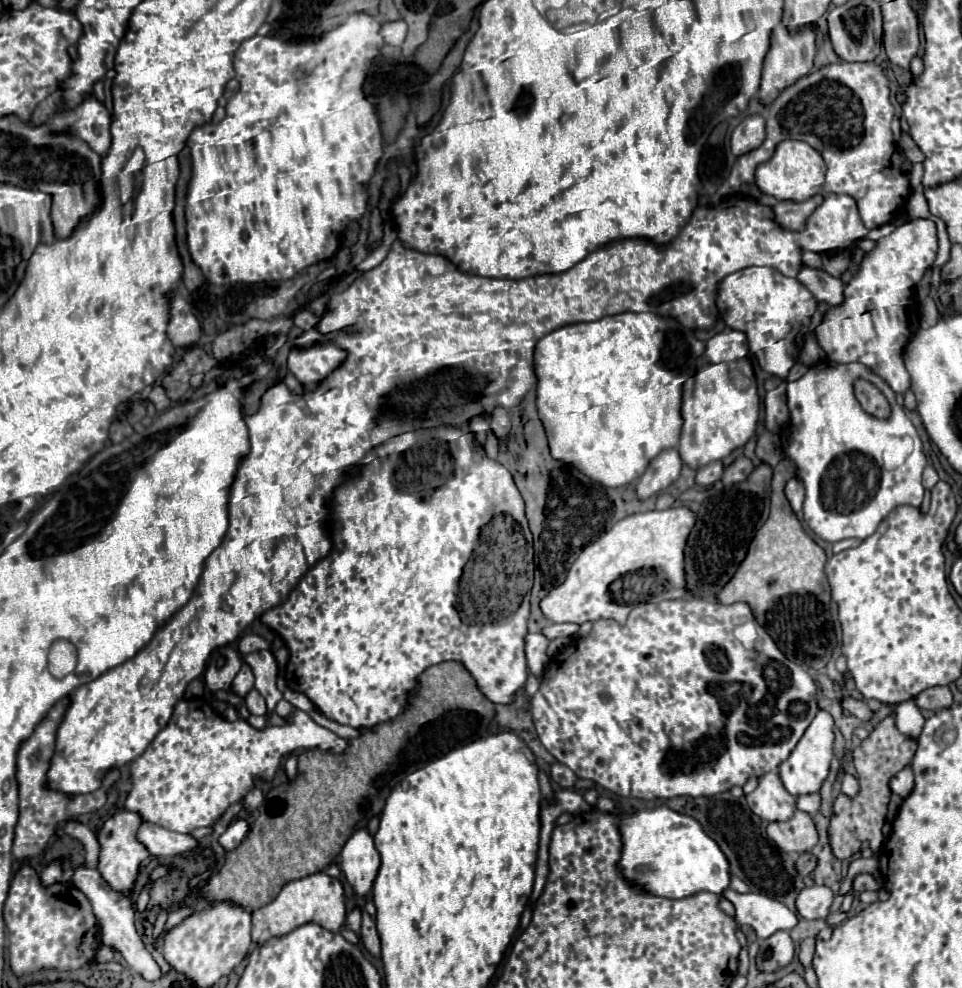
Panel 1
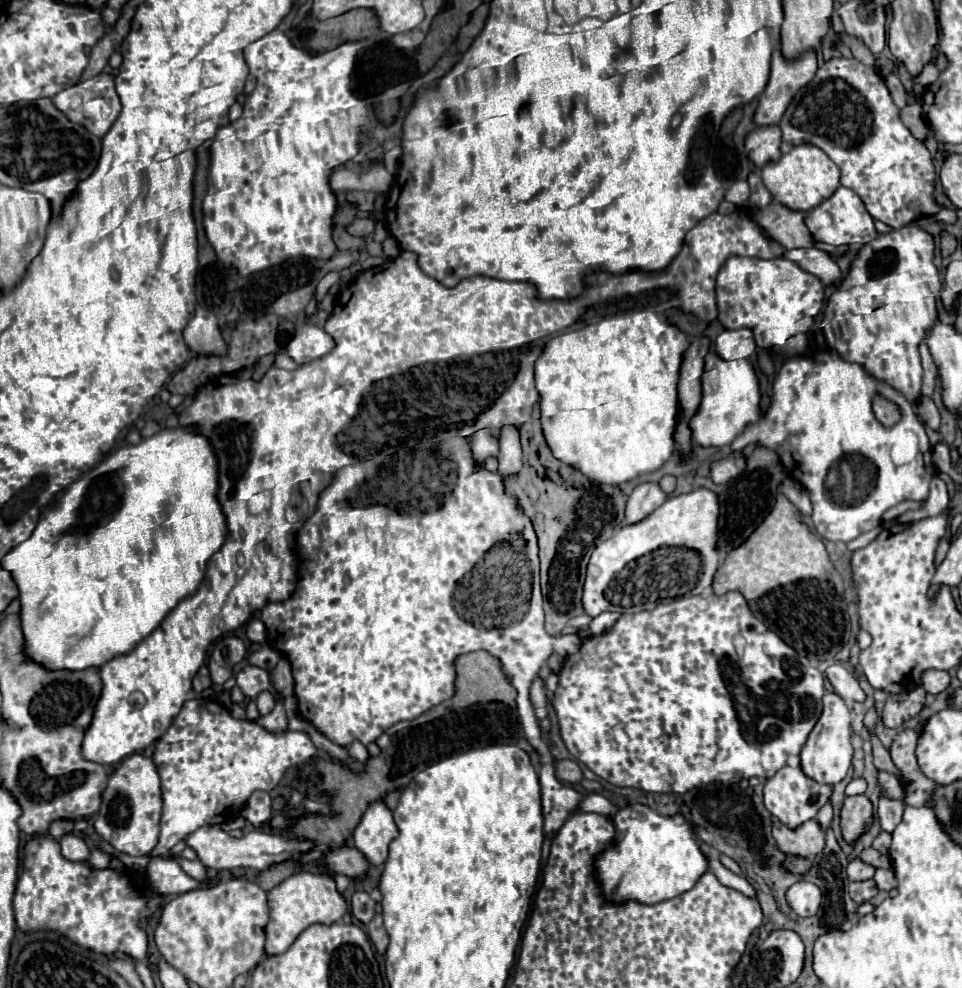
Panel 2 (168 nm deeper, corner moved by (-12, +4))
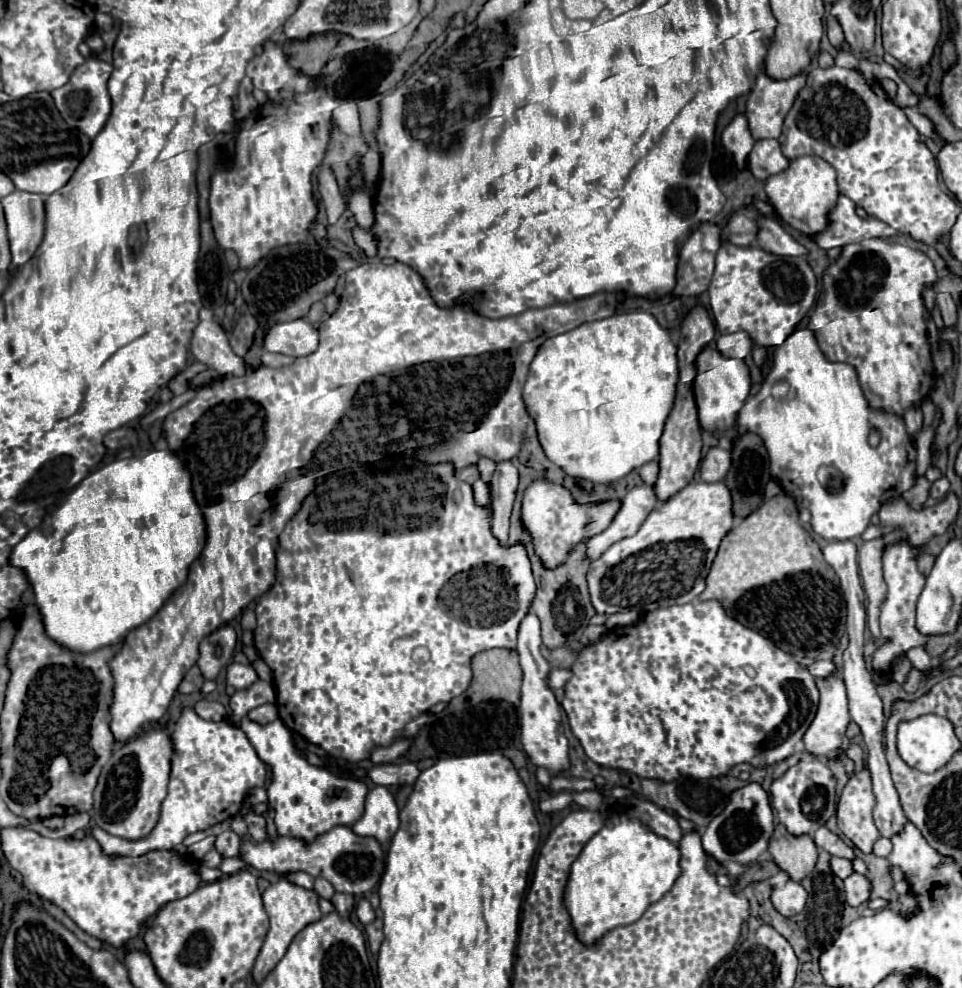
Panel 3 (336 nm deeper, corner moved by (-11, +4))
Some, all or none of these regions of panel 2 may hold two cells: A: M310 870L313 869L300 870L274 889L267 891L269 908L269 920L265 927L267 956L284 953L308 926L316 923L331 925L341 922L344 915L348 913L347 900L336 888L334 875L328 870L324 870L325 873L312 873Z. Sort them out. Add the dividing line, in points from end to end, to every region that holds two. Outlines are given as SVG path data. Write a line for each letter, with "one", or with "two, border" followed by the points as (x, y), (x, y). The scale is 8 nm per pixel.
A: one

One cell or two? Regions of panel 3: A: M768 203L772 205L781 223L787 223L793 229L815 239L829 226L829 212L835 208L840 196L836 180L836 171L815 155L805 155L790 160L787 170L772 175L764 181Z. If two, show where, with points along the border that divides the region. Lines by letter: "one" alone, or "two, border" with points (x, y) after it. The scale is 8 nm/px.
A: one

